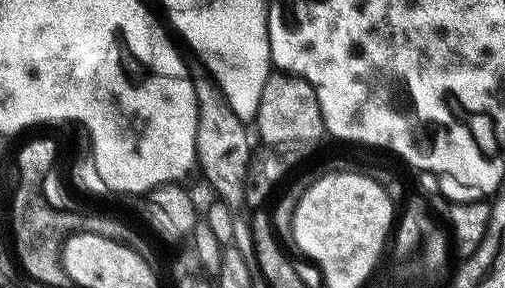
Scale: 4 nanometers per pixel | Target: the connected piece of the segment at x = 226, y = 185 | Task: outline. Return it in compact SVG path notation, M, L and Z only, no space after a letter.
M197 72L192 78L194 95L198 103L198 135L196 136L196 163L199 172L204 172L208 185L217 193L219 200L233 207L243 206L244 186L253 160L252 149L248 146L249 126L234 111L230 111L230 103L226 103L224 93L216 86L216 82L207 72Z

